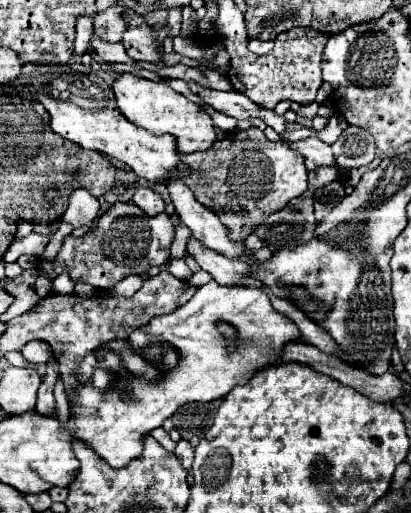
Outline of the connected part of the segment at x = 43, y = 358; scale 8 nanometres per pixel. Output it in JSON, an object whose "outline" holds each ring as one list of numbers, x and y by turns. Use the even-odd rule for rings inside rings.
{"outline":[[41,340,28,342,21,349,21,354,31,363,47,363,53,357,50,346]]}

